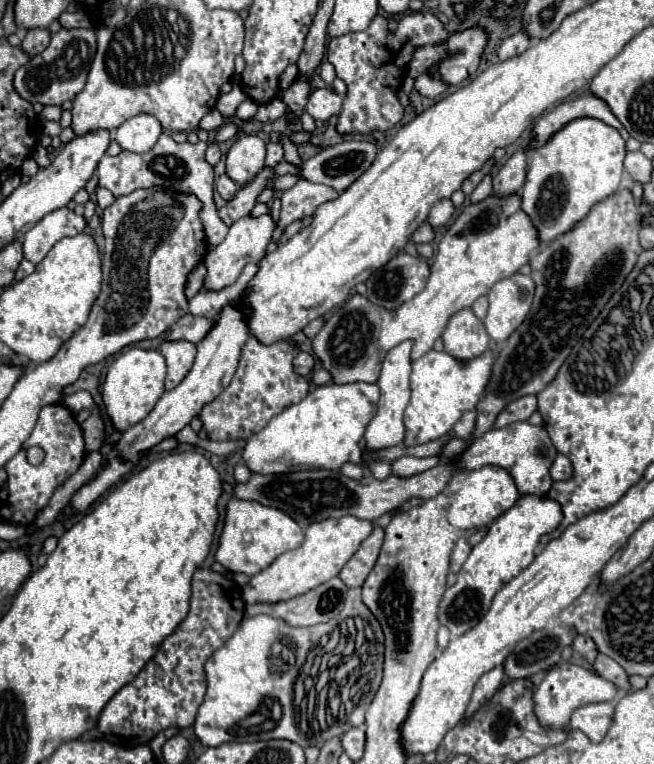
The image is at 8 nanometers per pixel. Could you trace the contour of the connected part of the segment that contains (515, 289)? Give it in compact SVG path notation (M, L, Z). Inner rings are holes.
M514 274L496 282L488 294L490 308L484 318L488 336L502 344L524 322L534 298L534 282L530 276Z

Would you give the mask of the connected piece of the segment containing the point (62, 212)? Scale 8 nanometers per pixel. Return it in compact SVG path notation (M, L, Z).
M58 208L46 214L36 226L32 226L26 232L22 240L24 258L30 260L32 264L38 264L58 240L66 236L76 236L84 232L84 228L86 228L86 220L82 216L76 216L68 208Z

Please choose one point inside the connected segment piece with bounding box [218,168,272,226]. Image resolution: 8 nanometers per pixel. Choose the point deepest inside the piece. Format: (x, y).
(243, 202)

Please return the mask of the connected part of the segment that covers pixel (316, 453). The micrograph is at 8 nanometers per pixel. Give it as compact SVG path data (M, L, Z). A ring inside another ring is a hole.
M356 382L342 386L318 386L310 390L302 402L292 404L274 416L264 430L250 436L244 446L242 460L252 472L260 474L282 474L296 466L338 470L344 462L362 464L358 442L376 412L378 396L380 390L376 384Z

